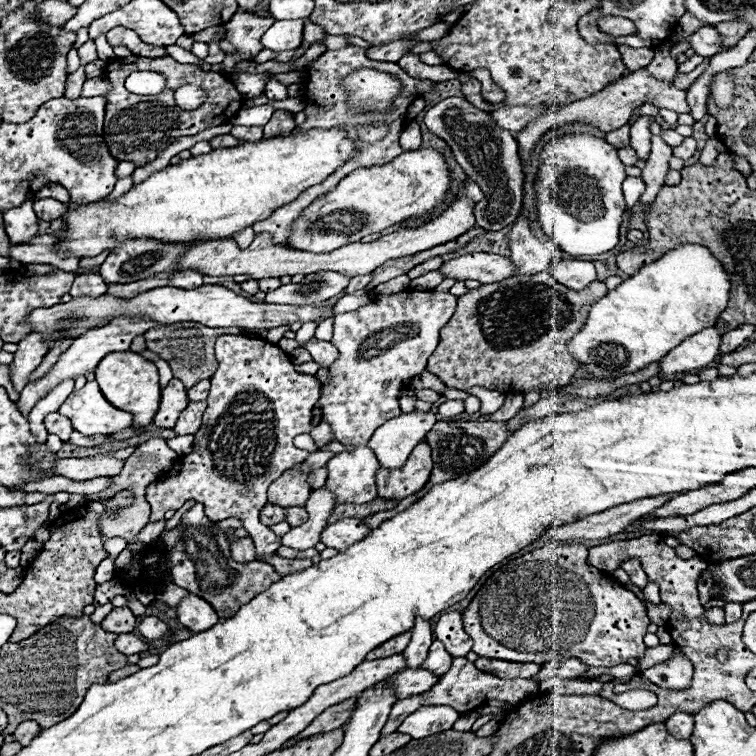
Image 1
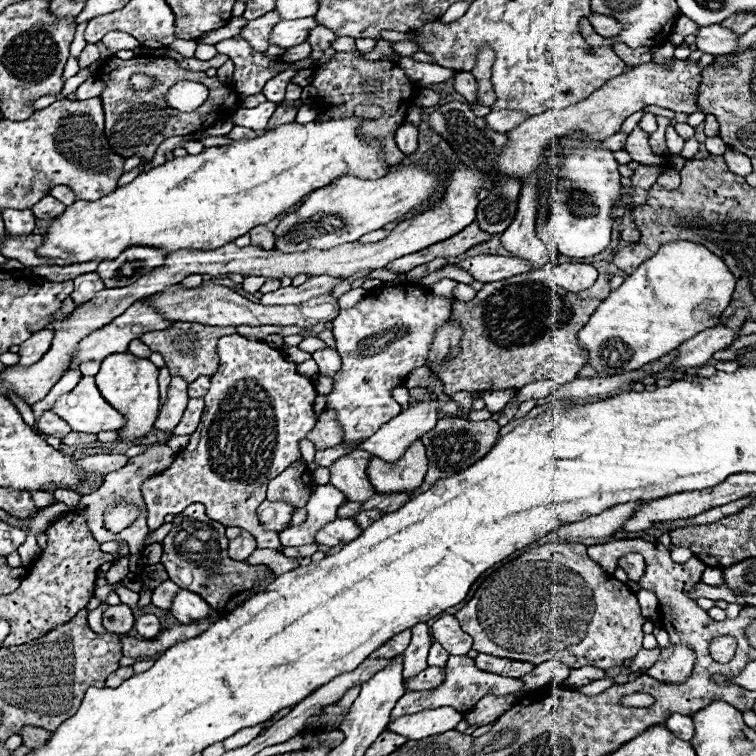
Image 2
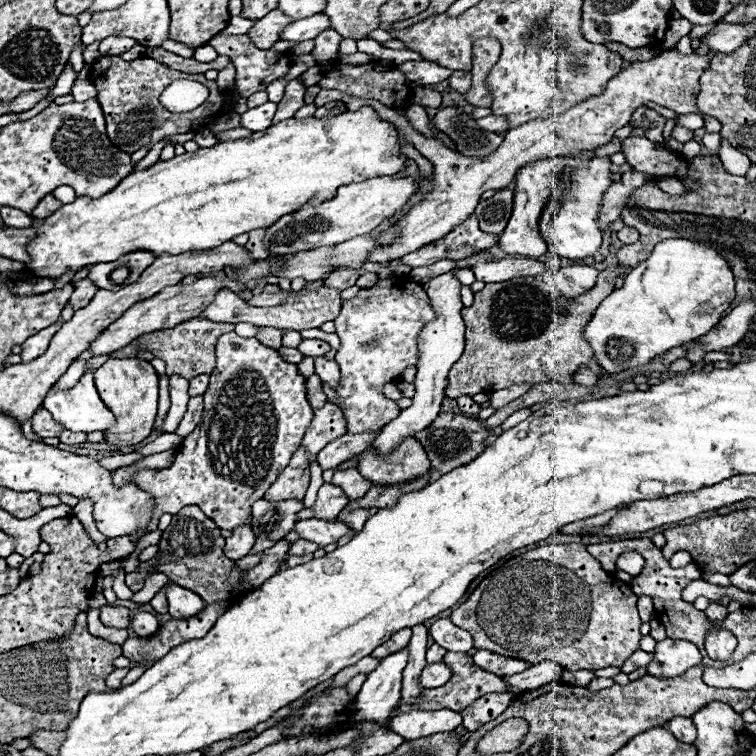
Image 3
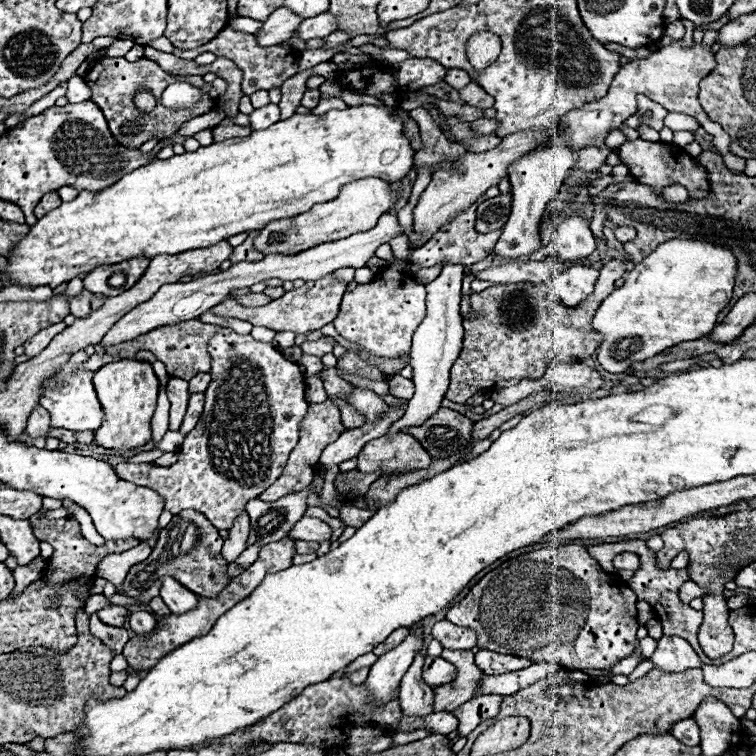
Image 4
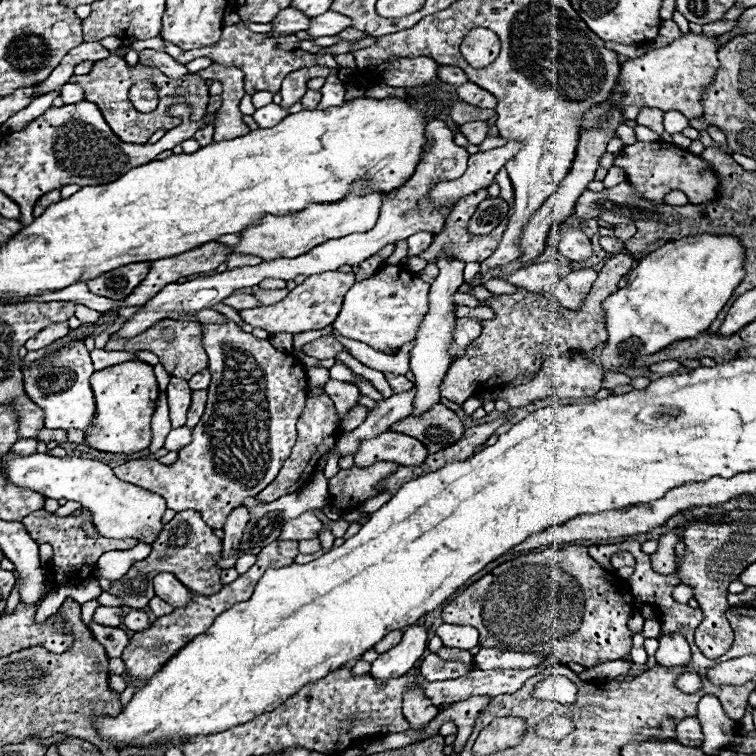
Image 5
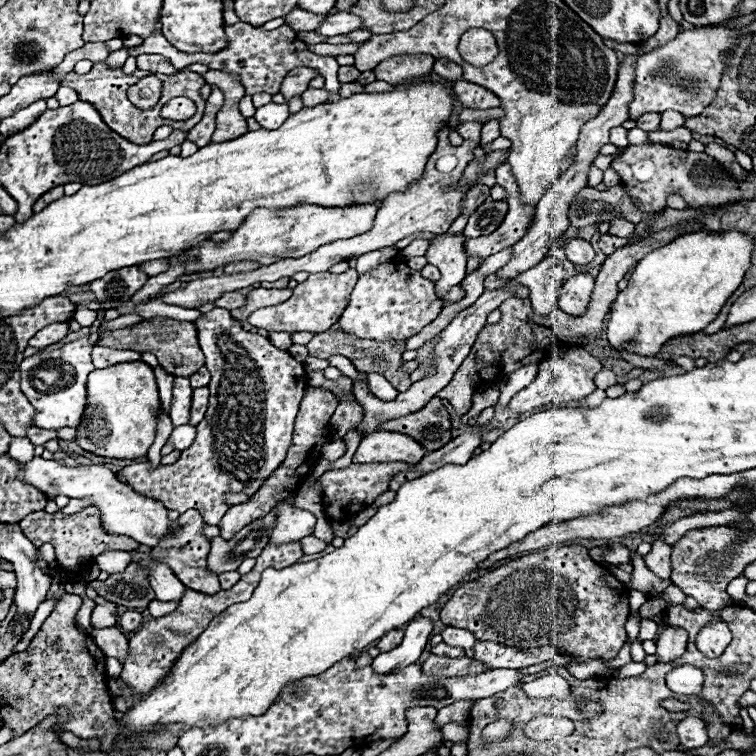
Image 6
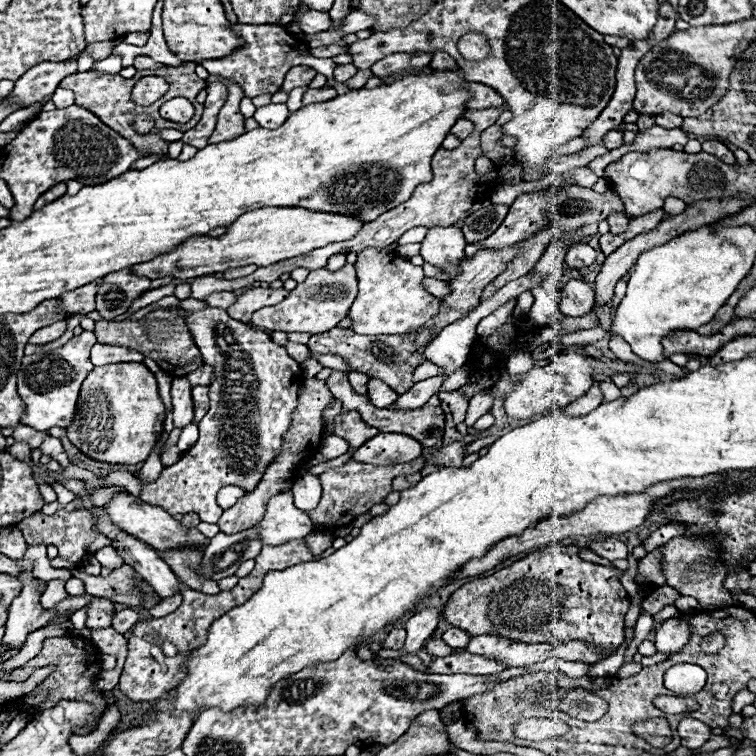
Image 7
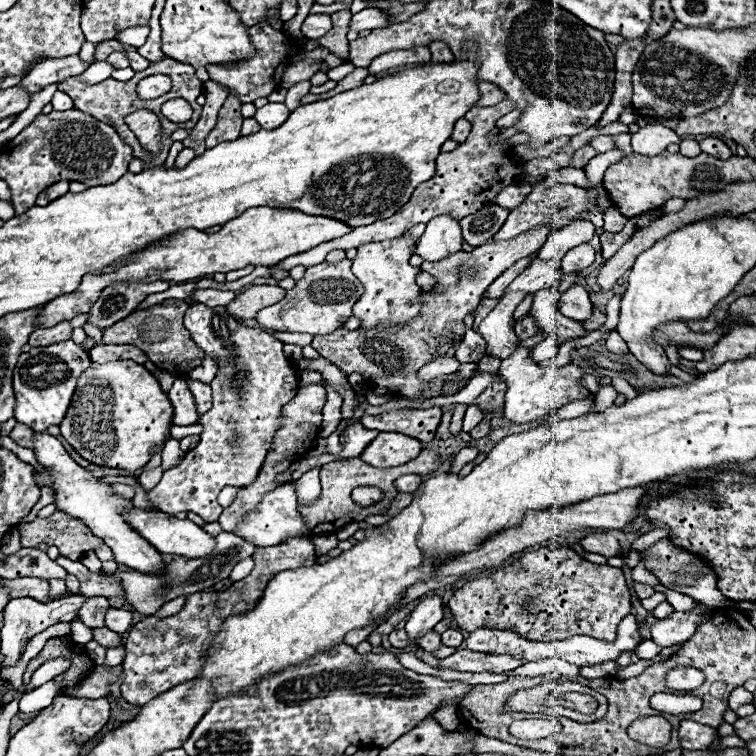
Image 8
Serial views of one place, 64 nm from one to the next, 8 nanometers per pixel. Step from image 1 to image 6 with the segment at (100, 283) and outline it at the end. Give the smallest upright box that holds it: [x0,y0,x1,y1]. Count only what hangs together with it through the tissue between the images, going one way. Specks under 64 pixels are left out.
[74,308,98,326]

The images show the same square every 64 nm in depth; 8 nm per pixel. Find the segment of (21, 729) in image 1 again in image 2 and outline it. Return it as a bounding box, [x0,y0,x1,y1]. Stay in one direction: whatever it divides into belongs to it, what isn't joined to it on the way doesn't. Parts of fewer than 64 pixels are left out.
[20,726,50,748]

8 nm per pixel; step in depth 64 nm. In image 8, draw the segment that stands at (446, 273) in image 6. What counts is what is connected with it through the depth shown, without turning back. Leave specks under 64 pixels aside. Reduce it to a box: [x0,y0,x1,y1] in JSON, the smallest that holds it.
[416,216,462,262]

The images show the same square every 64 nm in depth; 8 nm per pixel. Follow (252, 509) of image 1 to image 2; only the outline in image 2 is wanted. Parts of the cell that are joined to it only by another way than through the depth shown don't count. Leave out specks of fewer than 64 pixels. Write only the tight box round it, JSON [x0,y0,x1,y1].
[142,334,316,550]

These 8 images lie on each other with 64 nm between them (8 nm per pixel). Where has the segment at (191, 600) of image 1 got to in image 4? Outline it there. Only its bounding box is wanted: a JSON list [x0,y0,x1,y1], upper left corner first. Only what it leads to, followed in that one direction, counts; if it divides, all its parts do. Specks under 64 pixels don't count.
[160,576,198,614]

